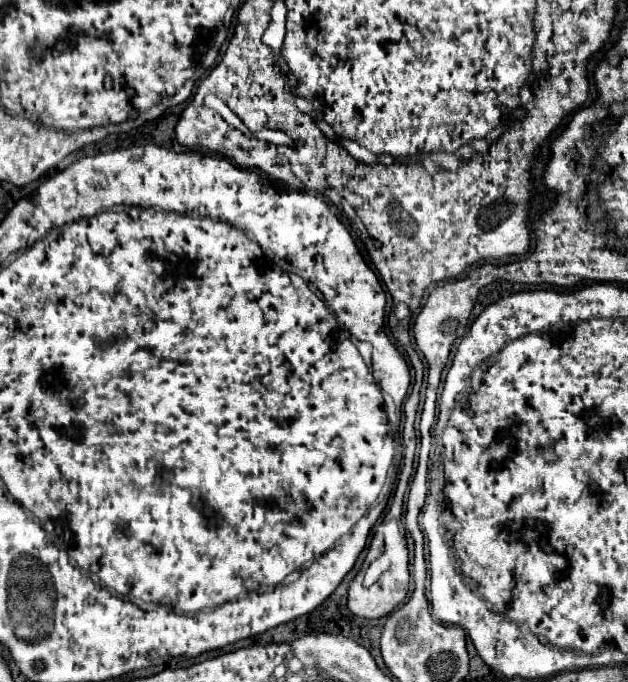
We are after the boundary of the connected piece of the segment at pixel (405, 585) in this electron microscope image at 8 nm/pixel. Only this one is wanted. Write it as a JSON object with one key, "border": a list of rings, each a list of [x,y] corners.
{"border":[[[401,551],[391,559],[391,567],[371,587],[363,587],[365,573],[359,571],[349,585],[349,609],[357,617],[377,619],[389,615],[403,603],[409,591],[409,557]]]}

